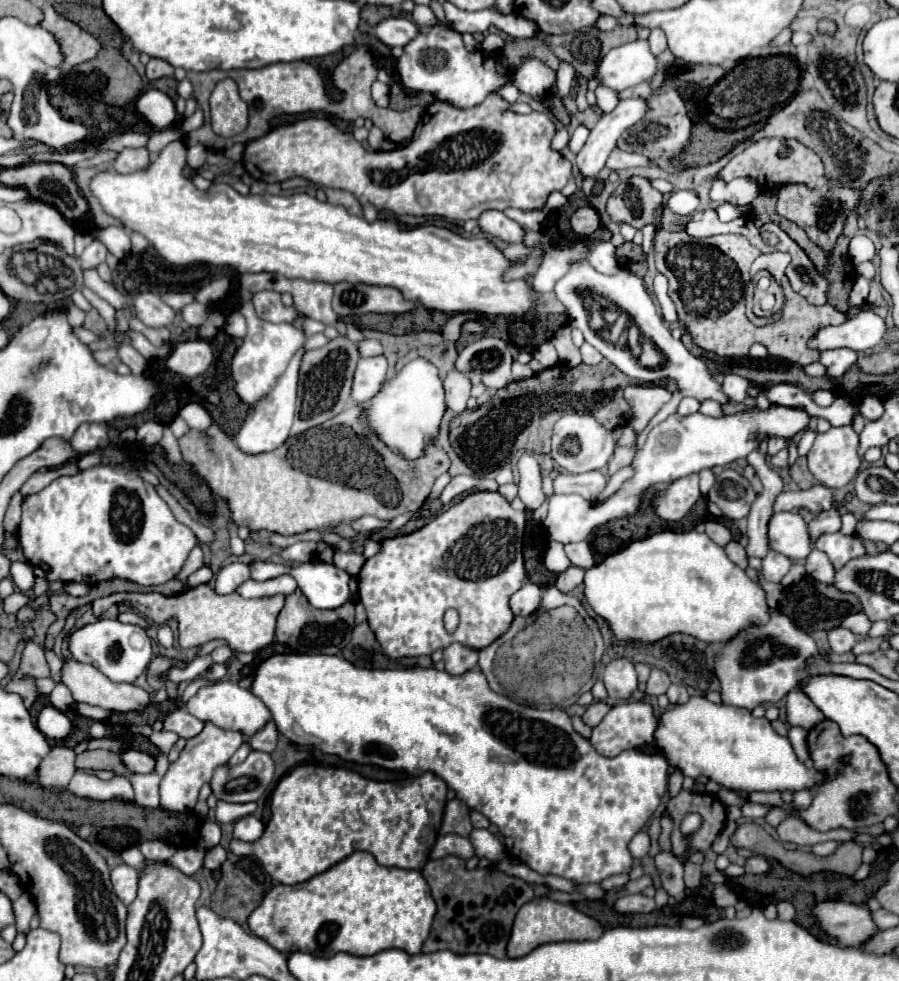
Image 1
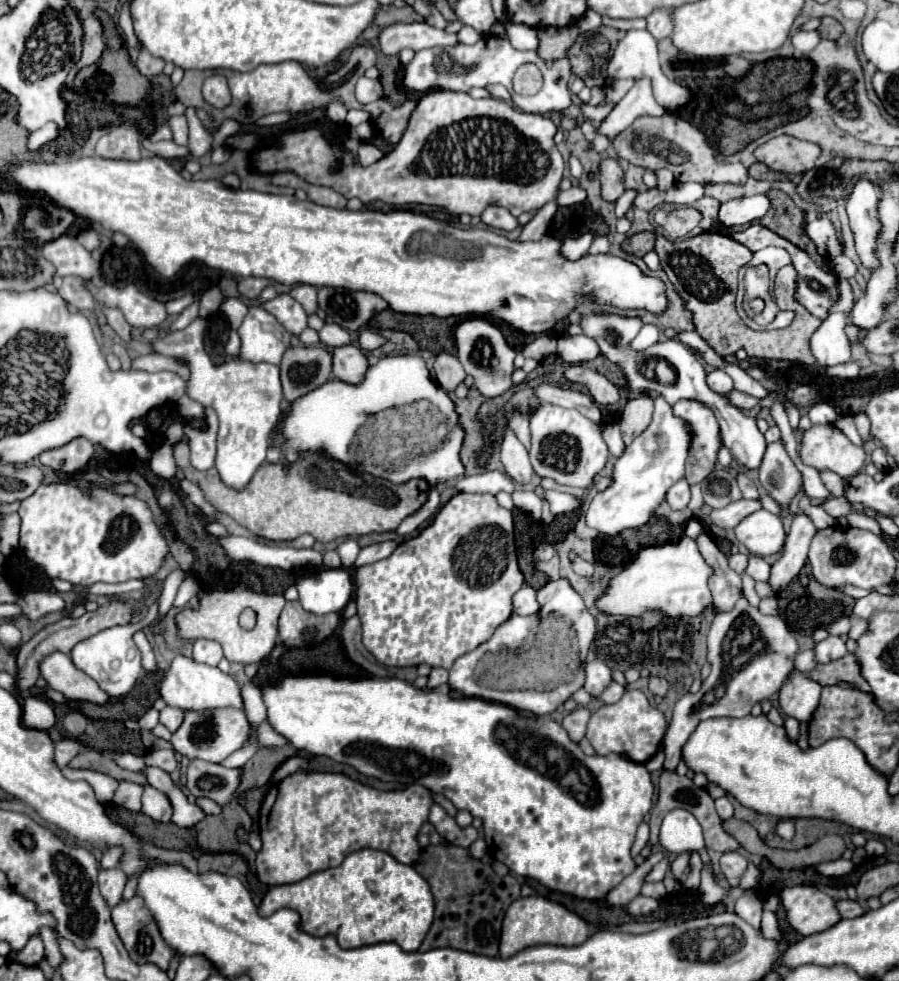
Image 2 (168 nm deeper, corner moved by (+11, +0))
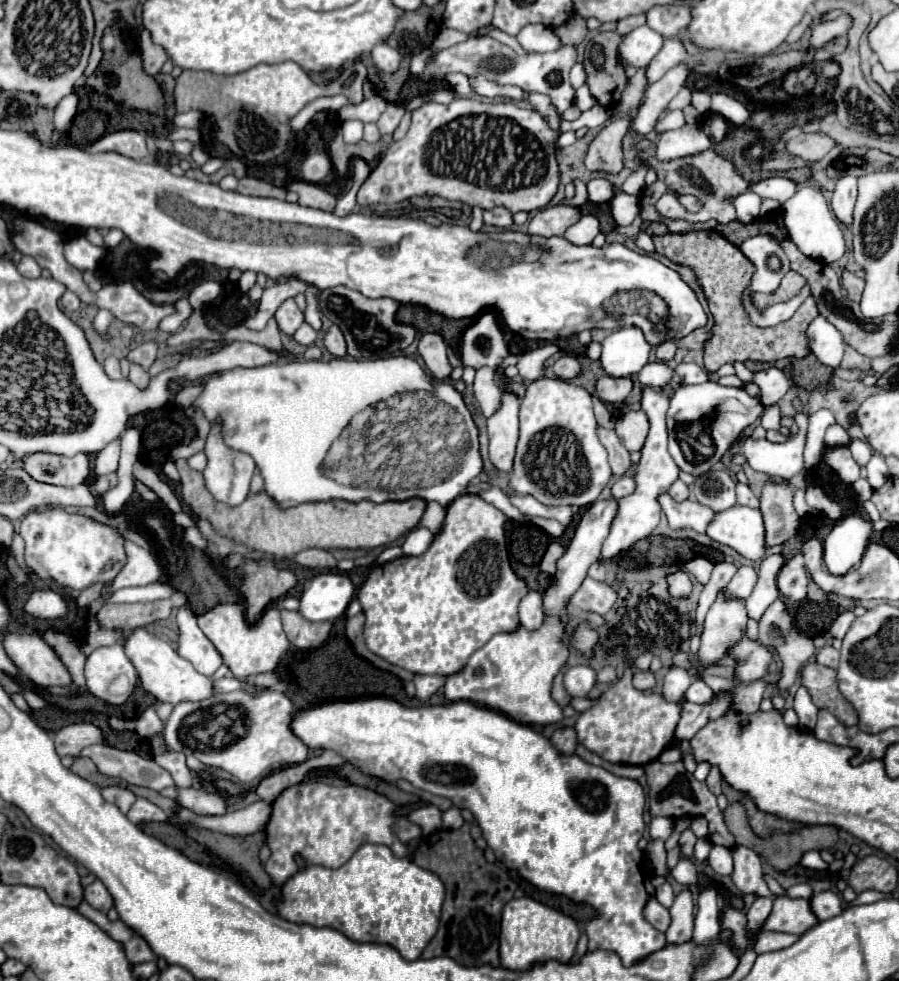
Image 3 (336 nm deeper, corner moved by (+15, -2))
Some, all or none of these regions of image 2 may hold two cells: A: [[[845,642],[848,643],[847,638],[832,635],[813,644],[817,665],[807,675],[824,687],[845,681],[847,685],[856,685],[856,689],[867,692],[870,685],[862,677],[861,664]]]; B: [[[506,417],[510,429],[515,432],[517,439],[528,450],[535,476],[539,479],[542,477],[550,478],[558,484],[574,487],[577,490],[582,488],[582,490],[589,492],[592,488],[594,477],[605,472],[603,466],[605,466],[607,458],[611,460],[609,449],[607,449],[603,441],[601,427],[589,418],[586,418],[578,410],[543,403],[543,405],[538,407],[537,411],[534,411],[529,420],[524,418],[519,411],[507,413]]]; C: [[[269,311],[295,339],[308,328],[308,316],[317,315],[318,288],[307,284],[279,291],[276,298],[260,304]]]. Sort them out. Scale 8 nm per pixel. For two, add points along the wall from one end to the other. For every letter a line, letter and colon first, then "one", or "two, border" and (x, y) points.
A: two, border (850, 651), (827, 663), (817, 663)
B: two, border (529, 420), (531, 440), (529, 451)
C: two, border (288, 291), (298, 303), (308, 315)

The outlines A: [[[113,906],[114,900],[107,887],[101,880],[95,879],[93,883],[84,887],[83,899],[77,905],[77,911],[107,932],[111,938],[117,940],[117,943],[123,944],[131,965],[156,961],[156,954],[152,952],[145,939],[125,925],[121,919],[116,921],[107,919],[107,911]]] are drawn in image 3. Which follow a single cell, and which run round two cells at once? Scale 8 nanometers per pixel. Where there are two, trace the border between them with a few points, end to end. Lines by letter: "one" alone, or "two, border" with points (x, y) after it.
A: two, border (83, 899), (94, 907), (105, 915)

